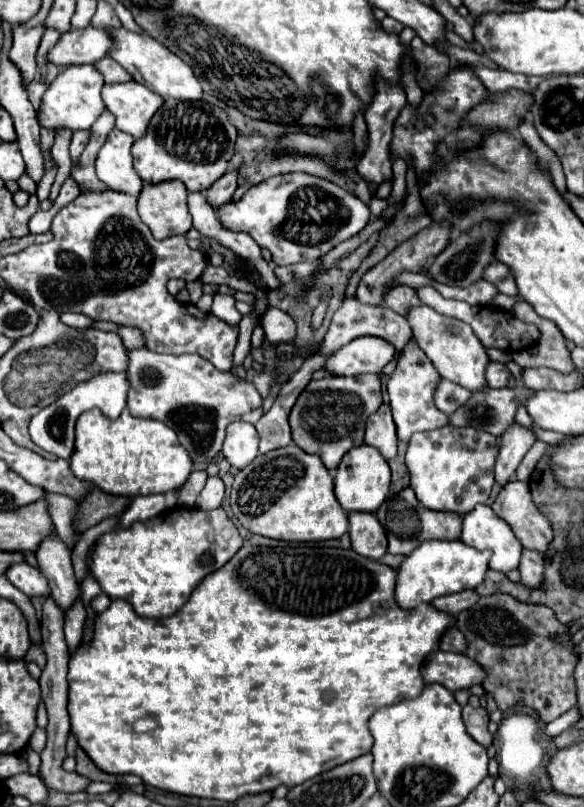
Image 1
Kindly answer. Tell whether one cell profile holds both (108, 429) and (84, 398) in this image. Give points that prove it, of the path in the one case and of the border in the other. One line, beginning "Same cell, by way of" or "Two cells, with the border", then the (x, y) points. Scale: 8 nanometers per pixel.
Two cells, with the border (69, 459), (73, 454), (75, 446), (75, 425), (78, 418), (84, 412), (97, 409), (106, 418), (117, 420), (121, 417), (123, 411), (127, 409)

